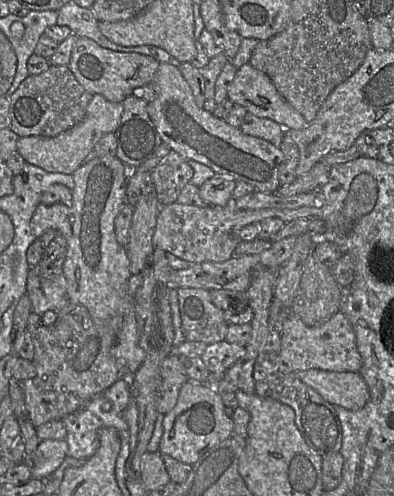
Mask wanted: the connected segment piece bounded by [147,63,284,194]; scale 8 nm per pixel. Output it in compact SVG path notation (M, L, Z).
M160 63L152 84L157 97L149 102L147 111L162 142L187 160L211 168L217 175L245 182L256 191L274 194L280 187L279 168L284 160L279 146L264 139L246 135L240 128L227 124L213 113L200 108L178 66Z

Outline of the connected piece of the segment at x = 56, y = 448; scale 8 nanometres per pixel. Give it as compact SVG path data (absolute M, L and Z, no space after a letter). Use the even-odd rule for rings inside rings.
M66 439L40 441L31 467L31 477L47 479L62 464L67 456L67 450Z

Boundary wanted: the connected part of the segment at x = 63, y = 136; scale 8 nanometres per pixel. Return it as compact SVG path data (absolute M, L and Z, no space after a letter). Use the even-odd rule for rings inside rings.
M93 94L85 118L76 126L54 137L25 136L17 140L17 151L29 164L50 173L73 173L84 163L95 144L107 133L114 133L121 122L123 103L108 101L101 94Z

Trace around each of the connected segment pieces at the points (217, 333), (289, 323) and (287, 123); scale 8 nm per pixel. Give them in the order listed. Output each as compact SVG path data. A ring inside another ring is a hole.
M178 288L178 301L182 333L185 340L204 342L206 345L210 345L225 339L229 324L224 319L224 311L212 303L208 290Z
M341 310L327 322L317 326L307 326L298 316L291 313L283 323L279 356L283 366L290 372L309 369L358 372L362 367L354 329Z
M250 63L238 68L228 86L227 98L260 118L268 118L284 129L304 129L309 123L277 91L271 79Z

